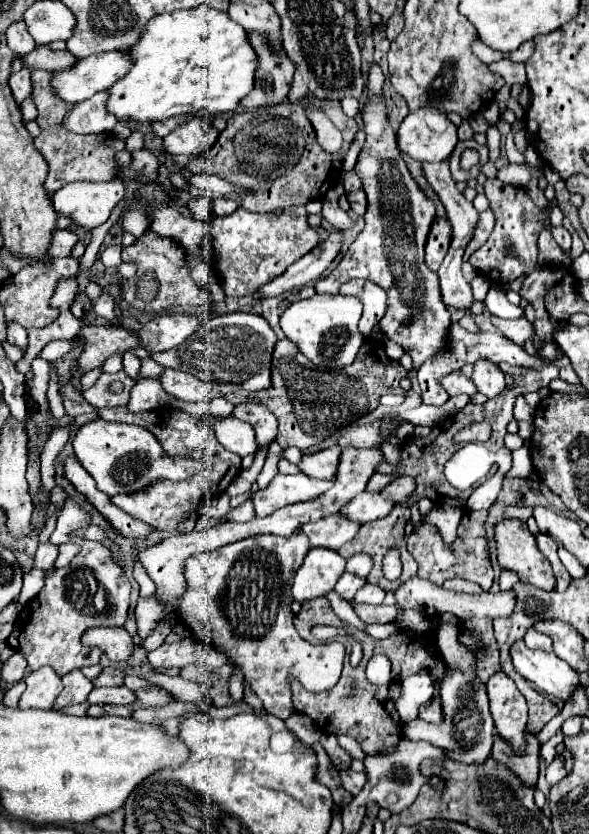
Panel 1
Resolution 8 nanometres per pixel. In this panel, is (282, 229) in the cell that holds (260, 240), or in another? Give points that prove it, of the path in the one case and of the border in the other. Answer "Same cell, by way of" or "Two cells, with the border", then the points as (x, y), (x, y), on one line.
Same cell, by way of (273, 236)

